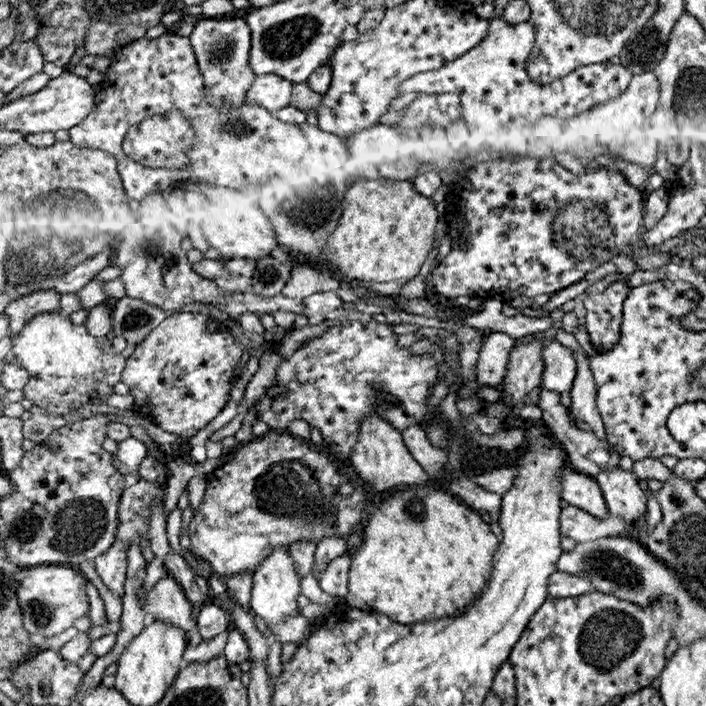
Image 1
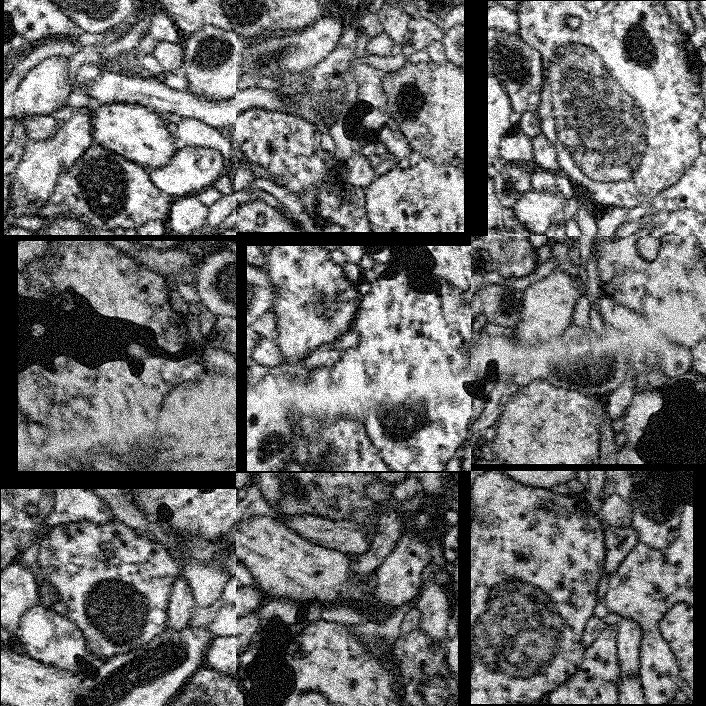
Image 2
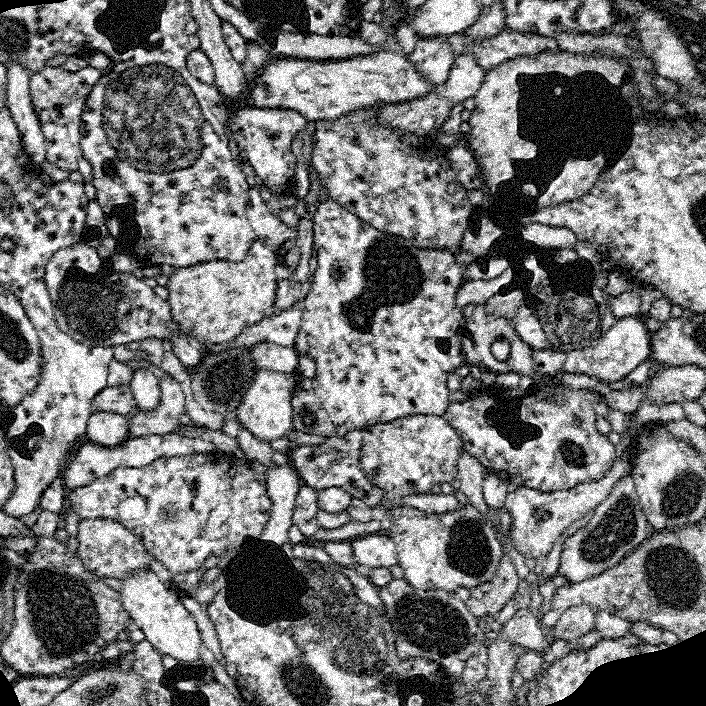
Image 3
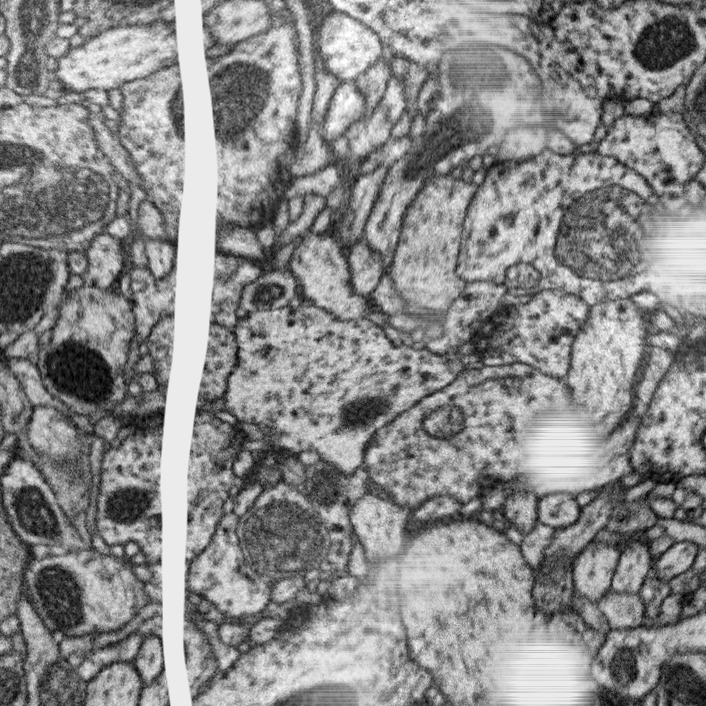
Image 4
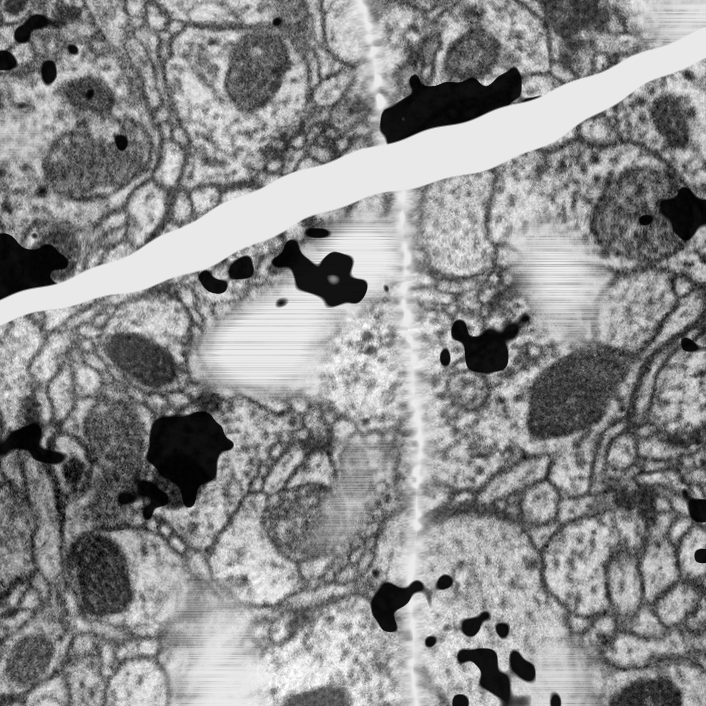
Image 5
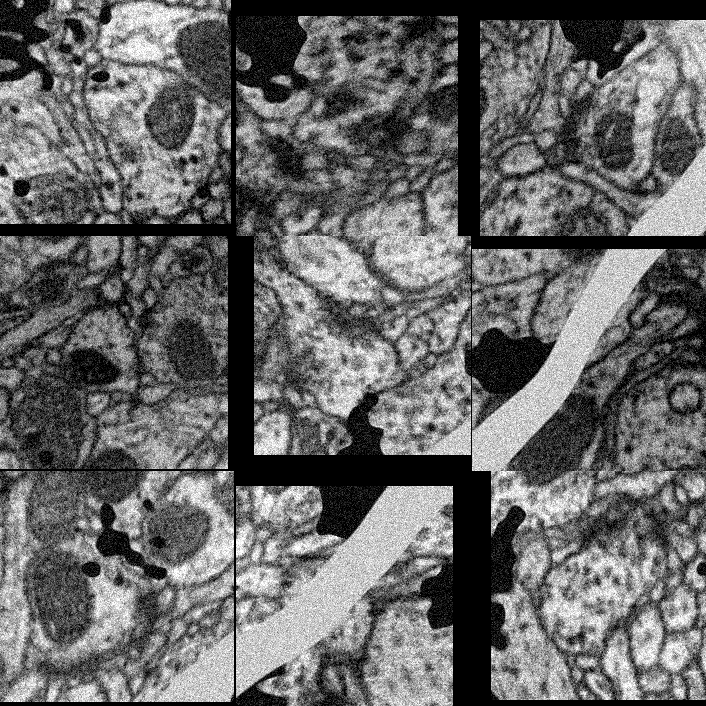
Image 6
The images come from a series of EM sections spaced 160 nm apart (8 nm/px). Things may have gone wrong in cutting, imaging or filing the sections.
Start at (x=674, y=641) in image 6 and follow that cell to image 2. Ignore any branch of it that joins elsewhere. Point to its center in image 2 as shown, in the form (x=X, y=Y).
(x=180, y=608)

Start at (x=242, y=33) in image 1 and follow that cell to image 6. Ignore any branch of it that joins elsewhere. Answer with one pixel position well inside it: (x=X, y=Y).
(x=172, y=133)

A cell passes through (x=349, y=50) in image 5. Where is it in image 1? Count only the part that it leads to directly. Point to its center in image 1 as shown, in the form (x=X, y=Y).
(x=272, y=92)

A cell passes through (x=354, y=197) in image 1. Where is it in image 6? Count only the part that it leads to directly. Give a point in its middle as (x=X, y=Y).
(x=420, y=244)

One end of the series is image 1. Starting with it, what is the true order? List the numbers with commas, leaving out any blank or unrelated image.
1, 2, 3, 4, 5, 6

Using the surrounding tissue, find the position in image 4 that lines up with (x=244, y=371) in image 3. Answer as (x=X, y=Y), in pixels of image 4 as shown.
(x=356, y=240)

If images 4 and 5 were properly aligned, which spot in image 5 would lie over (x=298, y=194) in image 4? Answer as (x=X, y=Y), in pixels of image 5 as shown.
(x=312, y=133)

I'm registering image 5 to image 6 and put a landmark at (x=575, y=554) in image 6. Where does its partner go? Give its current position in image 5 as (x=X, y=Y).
(x=577, y=514)

